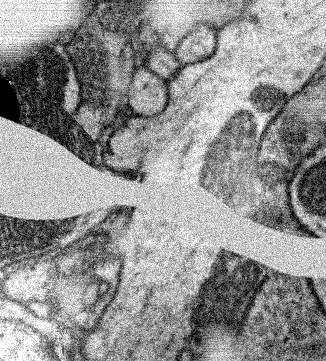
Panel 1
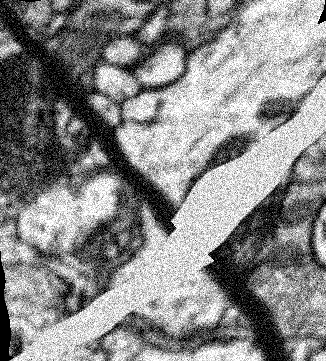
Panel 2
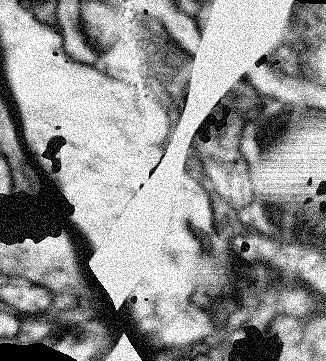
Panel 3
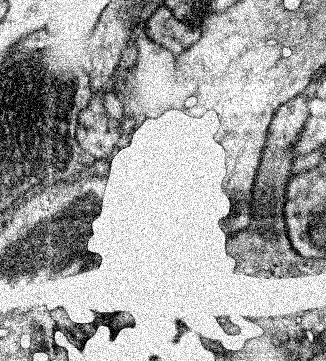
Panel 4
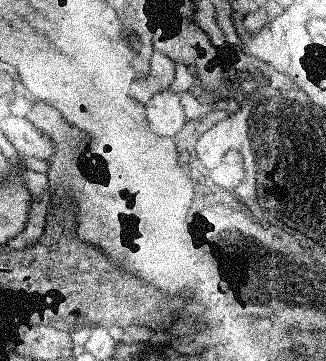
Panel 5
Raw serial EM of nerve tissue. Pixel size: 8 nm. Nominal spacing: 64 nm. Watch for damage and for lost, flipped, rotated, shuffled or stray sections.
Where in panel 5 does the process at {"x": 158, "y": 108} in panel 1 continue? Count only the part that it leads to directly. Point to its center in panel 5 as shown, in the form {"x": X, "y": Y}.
{"x": 165, "y": 116}

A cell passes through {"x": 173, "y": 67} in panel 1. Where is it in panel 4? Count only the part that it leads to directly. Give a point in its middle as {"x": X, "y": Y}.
{"x": 162, "y": 28}

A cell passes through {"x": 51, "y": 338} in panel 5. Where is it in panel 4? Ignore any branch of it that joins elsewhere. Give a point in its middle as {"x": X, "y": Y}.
{"x": 289, "y": 360}

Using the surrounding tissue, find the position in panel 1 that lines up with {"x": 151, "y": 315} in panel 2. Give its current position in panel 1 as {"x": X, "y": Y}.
{"x": 114, "y": 356}

